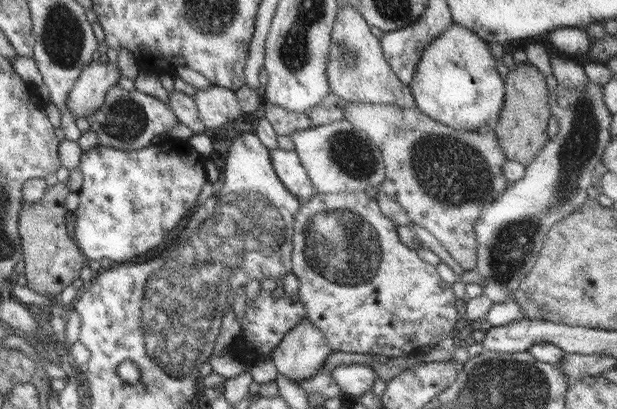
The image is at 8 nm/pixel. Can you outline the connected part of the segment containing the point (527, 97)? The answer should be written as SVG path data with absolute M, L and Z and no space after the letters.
M528 61L510 68L505 82L504 106L499 116L495 134L503 155L508 160L530 165L551 138L548 135L547 125L552 113L549 107L546 77Z

